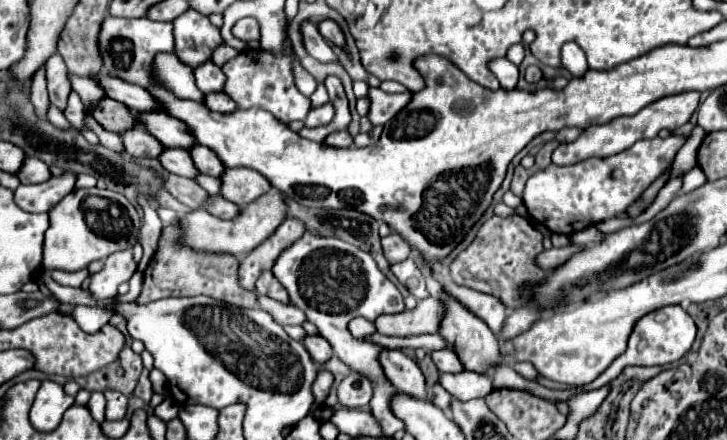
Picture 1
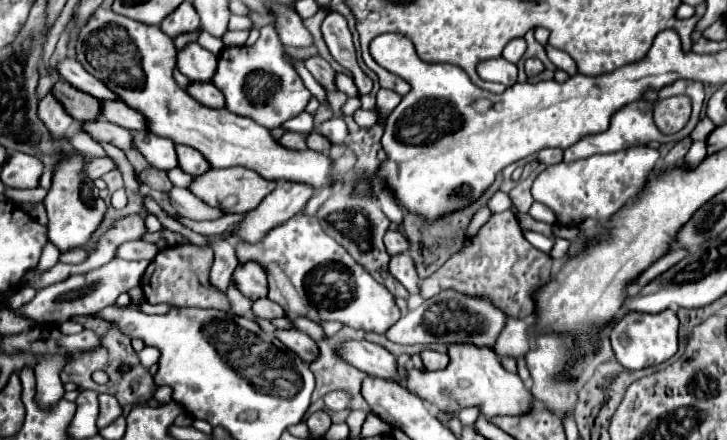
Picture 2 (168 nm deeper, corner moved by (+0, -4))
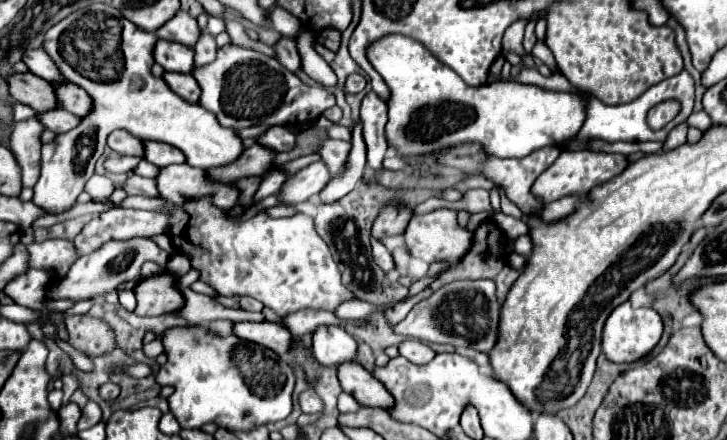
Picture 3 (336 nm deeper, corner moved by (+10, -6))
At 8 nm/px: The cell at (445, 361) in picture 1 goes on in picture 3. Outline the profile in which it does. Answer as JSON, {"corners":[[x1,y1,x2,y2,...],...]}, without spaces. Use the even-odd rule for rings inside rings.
{"corners":[[405,340,399,344,399,354,405,356,409,362,413,364,427,364,435,358,435,352,423,344,423,342,417,342,417,340]]}

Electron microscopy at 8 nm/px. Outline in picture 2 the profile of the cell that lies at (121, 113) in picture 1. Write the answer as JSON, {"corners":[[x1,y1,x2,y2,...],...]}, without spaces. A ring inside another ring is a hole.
{"corners":[[57,82,53,86,53,94,63,102,65,110,77,120,77,122,93,122,101,116,101,102,89,94,83,94,81,90,75,90,67,82]]}

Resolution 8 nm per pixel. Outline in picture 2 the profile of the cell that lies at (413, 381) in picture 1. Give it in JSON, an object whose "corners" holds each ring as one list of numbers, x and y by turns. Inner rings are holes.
{"corners":[[361,340,361,342,343,342,339,348,339,354,359,370,367,372,369,376,375,378,389,378,389,380,399,380,397,378,397,358,385,350,379,344]]}

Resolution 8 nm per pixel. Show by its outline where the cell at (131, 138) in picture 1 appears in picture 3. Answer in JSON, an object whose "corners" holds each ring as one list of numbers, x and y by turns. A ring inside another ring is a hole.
{"corners":[[63,108,49,110,49,112,41,112,41,114,37,114,37,118,39,118,39,122,41,122,47,130,51,130,51,132,55,132,55,134,67,132,69,128,75,128,75,126,79,124,79,118,73,116,71,112,65,112]]}

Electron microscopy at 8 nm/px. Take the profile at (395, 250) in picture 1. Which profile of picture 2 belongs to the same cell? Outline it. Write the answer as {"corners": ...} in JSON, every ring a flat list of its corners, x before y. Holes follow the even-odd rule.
{"corners":[[387,232,385,234,385,246,387,246,387,252,389,252,389,256,397,256,397,254,403,254,403,252,407,252,409,250,409,244,407,244,407,240,403,238,403,234,401,232]]}

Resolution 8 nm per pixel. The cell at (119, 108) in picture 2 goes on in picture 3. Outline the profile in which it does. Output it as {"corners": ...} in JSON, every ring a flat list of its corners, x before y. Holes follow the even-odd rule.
{"corners":[[57,82,53,84,55,88,55,96,57,96,57,104,59,108,75,114,75,116,87,116,91,110,93,110,93,102,89,100,87,92,77,88,75,84,71,82]]}

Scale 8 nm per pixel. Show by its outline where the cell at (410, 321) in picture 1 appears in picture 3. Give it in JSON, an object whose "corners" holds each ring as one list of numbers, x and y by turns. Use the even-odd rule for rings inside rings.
{"corners":[[461,280,451,282,437,292,433,292,427,300,413,306,403,322,399,322,393,330,407,338,415,338,421,342,437,342,451,344,455,348,473,348,477,352,489,352,493,342,497,340,499,328,499,298,495,292,493,280]]}

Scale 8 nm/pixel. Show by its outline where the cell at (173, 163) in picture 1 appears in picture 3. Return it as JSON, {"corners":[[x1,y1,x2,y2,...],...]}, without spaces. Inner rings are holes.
{"corners":[[113,130,107,136,107,146,115,150,117,154,129,154,129,156,143,156,143,140,137,140,125,130]]}

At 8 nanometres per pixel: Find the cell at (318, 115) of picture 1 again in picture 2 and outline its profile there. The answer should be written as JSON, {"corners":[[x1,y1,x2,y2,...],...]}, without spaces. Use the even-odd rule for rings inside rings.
{"corners":[[341,118,325,120,315,130,319,134,323,134,325,138,329,138,331,144,345,144,347,142,347,126,345,126,345,122]]}

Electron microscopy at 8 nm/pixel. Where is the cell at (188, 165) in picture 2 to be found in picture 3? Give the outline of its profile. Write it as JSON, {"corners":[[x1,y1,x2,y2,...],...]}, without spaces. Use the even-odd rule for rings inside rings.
{"corners":[[147,140,147,142,143,142,143,148,145,148,145,160,159,166,159,168,185,162,185,156,181,156,181,150,175,146,169,146,165,142]]}

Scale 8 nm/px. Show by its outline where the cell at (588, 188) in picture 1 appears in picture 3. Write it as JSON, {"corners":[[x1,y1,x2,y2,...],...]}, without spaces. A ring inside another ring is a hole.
{"corners":[[563,150,553,166,549,166,533,184,533,194,543,198,543,202,553,202,569,194,585,196,593,186,603,184,611,180,613,176,621,174,627,166,627,158,623,154,603,154,603,152,591,152,591,150]]}

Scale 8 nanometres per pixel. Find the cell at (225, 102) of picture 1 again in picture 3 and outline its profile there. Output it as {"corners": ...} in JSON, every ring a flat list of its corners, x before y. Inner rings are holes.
{"corners":[[165,72,163,80,167,82,167,86,179,94,183,100,187,102,197,102,201,96,201,88,197,84,197,80,193,80,191,74,177,74,177,72]]}

